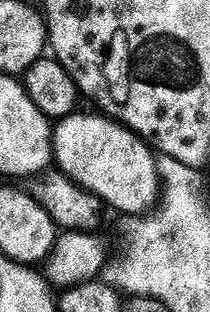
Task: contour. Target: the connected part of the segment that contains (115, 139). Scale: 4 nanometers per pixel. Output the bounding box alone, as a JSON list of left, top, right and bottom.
[52,114,162,217]

